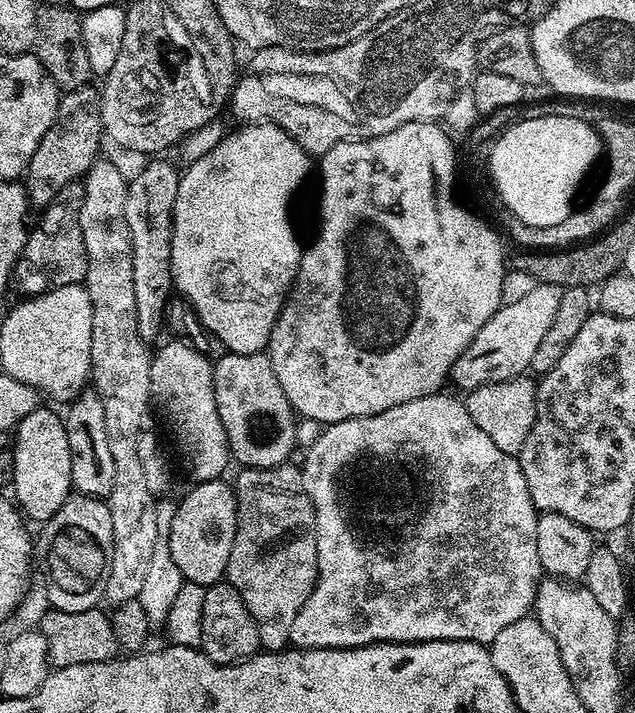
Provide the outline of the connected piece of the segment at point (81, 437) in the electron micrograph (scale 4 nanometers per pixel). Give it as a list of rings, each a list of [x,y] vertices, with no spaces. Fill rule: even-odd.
[[[85,390],[67,405],[68,412],[64,416],[66,438],[70,442],[70,470],[72,471],[72,486],[79,495],[107,498],[114,486],[114,457],[110,455],[110,446],[106,438],[106,413],[102,407],[102,398],[98,398],[95,390]]]

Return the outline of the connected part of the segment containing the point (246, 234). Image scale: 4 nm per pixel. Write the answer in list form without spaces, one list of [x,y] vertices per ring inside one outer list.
[[[244,122],[239,125],[237,132],[229,131],[210,150],[210,154],[202,154],[202,158],[191,161],[188,169],[183,169],[178,186],[178,194],[172,211],[172,245],[170,246],[170,266],[172,267],[172,283],[175,291],[187,303],[191,304],[192,311],[202,321],[209,332],[213,332],[218,338],[222,338],[225,349],[238,354],[254,354],[264,352],[268,346],[268,339],[274,330],[274,326],[280,317],[280,311],[284,309],[284,302],[288,293],[292,290],[292,283],[296,280],[296,271],[300,269],[300,253],[302,240],[296,237],[296,228],[292,225],[292,199],[296,191],[308,180],[308,171],[313,171],[314,160],[304,147],[288,133],[287,128],[279,128],[277,124],[267,122]]]

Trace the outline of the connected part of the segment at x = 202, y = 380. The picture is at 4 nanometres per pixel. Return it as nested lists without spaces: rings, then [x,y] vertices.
[[[172,339],[176,340],[155,349],[152,358],[150,390],[154,404],[164,411],[164,420],[172,431],[181,462],[193,476],[191,479],[196,482],[219,480],[230,465],[230,453],[226,430],[222,418],[218,418],[218,406],[214,402],[213,361],[183,339]]]

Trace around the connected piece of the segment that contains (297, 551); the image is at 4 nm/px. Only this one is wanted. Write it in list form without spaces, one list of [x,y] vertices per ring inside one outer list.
[[[289,462],[276,468],[241,467],[234,479],[236,533],[234,546],[230,546],[226,580],[242,594],[265,652],[283,652],[289,647],[294,618],[298,618],[316,585],[316,507],[304,489],[301,469],[294,465]]]

